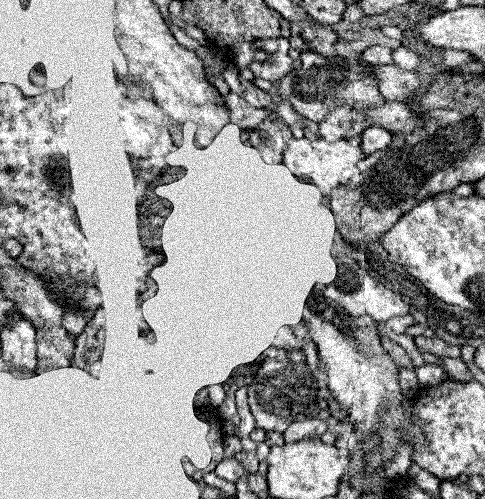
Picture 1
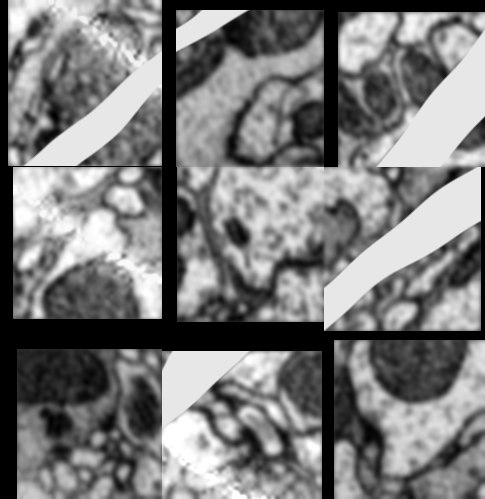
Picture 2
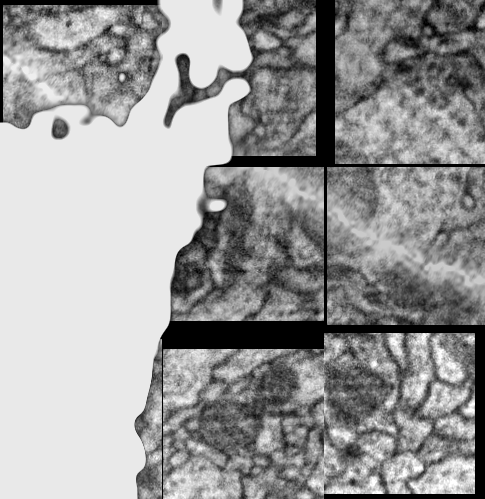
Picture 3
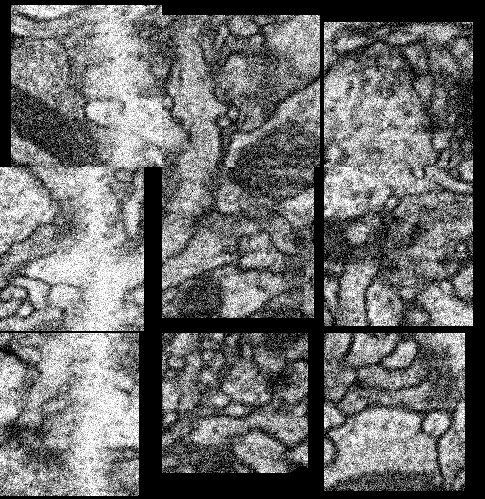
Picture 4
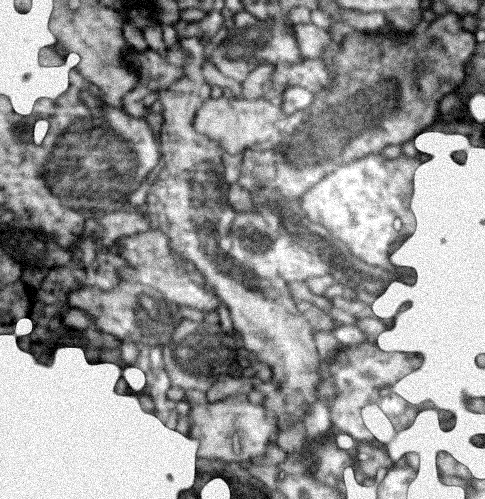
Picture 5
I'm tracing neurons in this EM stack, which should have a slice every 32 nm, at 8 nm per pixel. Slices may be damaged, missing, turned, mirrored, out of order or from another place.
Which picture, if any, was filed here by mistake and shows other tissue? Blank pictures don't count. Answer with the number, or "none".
2

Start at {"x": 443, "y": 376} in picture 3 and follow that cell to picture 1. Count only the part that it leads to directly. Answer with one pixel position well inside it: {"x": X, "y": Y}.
{"x": 17, "y": 342}

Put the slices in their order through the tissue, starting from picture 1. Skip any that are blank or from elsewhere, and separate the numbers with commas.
1, 5, 4, 3

